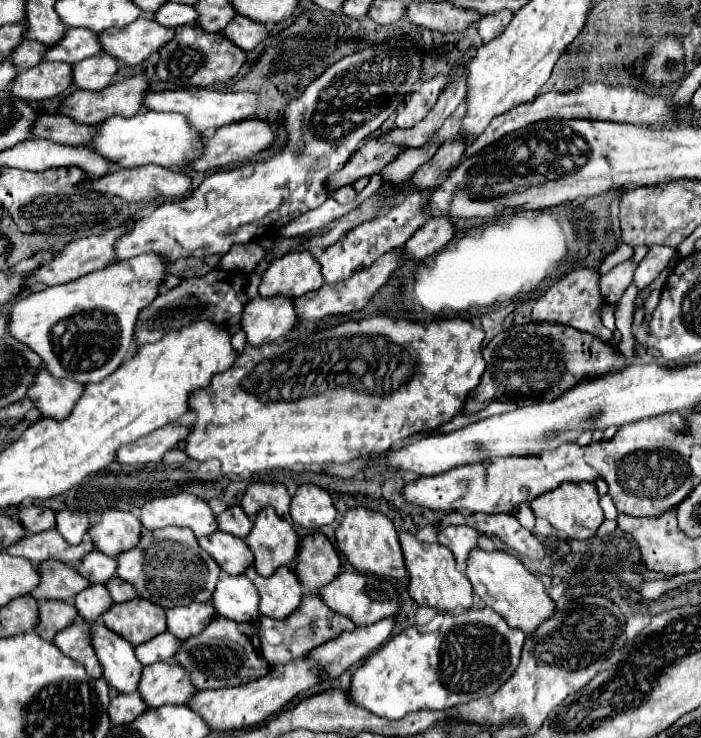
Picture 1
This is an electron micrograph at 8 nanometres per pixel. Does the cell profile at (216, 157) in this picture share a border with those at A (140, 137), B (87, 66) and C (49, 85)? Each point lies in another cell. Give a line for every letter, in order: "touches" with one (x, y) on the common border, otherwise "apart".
A: touches (199, 155)
B: apart
C: apart

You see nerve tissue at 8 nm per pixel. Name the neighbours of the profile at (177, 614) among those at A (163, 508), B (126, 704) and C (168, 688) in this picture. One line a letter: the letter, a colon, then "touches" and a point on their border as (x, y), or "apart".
A: apart
B: apart
C: apart

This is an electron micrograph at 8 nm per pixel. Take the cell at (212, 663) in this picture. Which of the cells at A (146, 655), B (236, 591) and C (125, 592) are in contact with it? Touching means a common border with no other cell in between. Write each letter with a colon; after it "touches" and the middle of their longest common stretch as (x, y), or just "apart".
A: touches (176, 650)
B: touches (234, 620)
C: apart

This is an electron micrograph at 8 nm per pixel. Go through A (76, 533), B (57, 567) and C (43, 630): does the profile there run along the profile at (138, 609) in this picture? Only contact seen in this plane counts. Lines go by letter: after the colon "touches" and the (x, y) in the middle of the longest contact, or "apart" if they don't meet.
A: apart
B: apart
C: apart

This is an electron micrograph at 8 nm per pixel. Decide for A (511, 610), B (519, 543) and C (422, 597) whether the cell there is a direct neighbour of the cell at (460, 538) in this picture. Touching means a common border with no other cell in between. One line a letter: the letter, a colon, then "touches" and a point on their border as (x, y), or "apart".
A: touches (469, 557)
B: touches (457, 525)
C: touches (452, 555)

